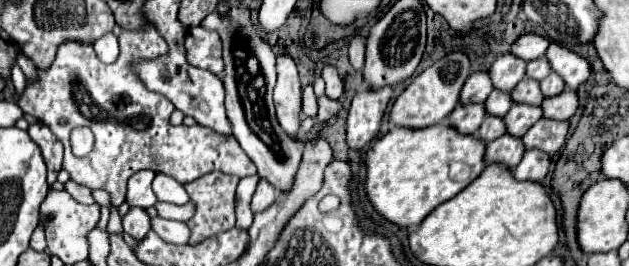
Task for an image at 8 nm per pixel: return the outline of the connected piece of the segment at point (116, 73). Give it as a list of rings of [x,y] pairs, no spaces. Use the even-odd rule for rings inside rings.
[[[63,43],[57,51],[53,65],[47,71],[37,71],[39,81],[29,83],[25,93],[19,97],[17,105],[27,115],[33,115],[39,121],[43,121],[45,125],[49,125],[51,133],[57,135],[57,139],[63,143],[63,147],[65,147],[63,169],[71,175],[73,181],[77,181],[79,185],[85,185],[89,189],[106,190],[111,197],[111,205],[119,207],[123,201],[126,201],[127,184],[125,183],[129,181],[129,177],[133,173],[137,173],[141,169],[151,169],[153,173],[163,173],[163,175],[175,177],[179,181],[185,181],[185,185],[211,173],[211,171],[221,171],[221,173],[229,173],[229,175],[237,175],[237,177],[247,177],[247,175],[257,173],[253,161],[249,161],[249,157],[245,155],[245,151],[241,149],[241,145],[237,143],[235,137],[221,137],[201,125],[193,125],[193,127],[169,125],[169,115],[175,111],[173,103],[165,95],[145,89],[145,85],[141,85],[141,79],[135,73],[131,73],[129,65],[131,65],[129,55],[125,57],[121,53],[121,57],[115,63],[105,65],[97,59],[91,45]],[[61,119],[67,119],[67,125],[61,125]],[[79,125],[87,125],[95,135],[95,145],[87,157],[75,157],[71,151],[71,145],[69,145],[69,133],[71,133],[71,129],[75,129]]]

